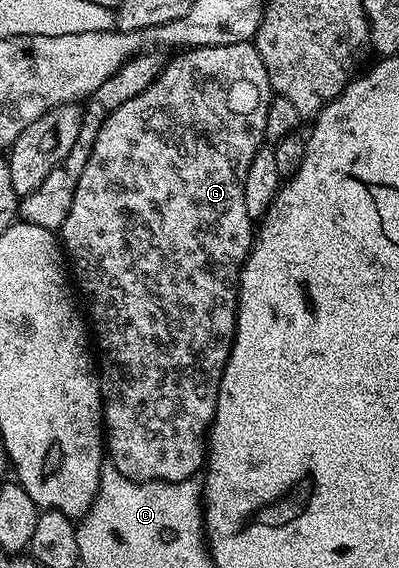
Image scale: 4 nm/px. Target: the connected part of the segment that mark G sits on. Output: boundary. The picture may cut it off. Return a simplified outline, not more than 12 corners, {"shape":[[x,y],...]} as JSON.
{"shape":[[252,42],[104,121],[58,231],[106,454],[181,482],[254,241]]}

